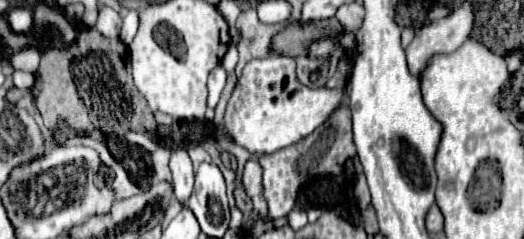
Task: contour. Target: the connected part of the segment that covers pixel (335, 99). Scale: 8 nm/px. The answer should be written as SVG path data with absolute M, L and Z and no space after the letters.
M271 54L261 60L251 60L237 80L237 86L227 102L223 130L235 144L247 148L253 156L273 154L301 138L313 134L317 126L327 122L345 100L347 84L337 88L309 88L297 78L295 58L285 54Z

